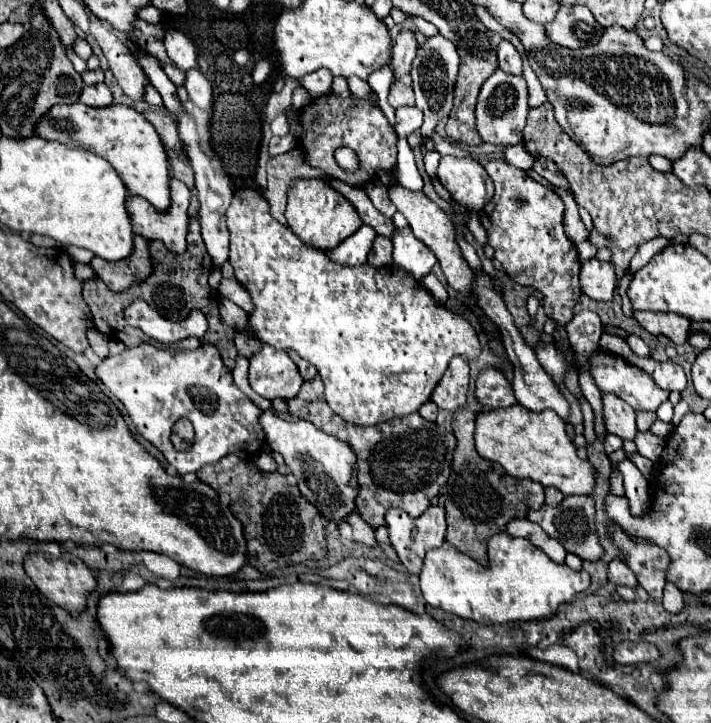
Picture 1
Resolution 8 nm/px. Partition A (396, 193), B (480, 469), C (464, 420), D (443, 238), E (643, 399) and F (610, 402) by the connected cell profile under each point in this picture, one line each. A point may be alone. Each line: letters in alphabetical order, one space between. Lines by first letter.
A D
B C
E
F

